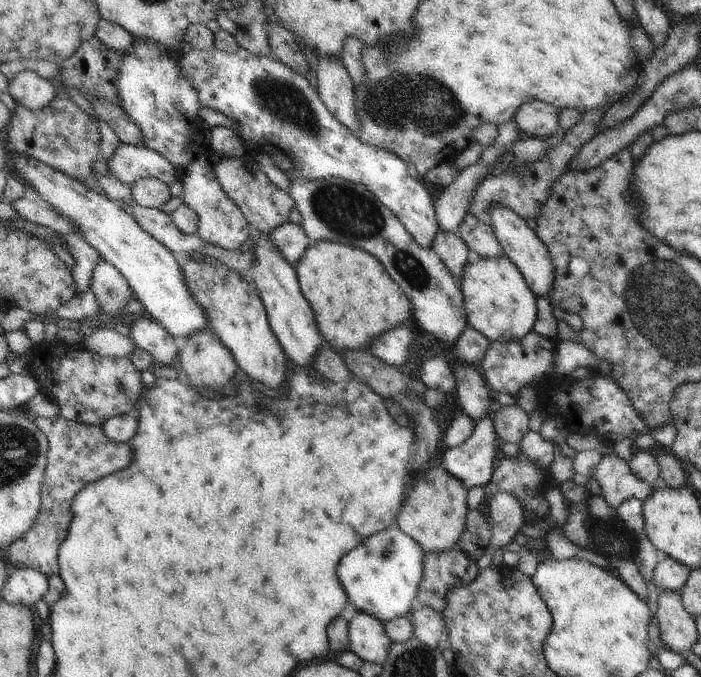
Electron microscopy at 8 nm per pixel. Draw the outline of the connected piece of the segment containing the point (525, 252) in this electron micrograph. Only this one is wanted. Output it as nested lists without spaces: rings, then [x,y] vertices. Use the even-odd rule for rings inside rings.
[[[502,205],[492,207],[486,219],[493,228],[494,236],[501,244],[504,254],[508,255],[509,259],[520,269],[532,292],[537,297],[548,296],[554,282],[555,270],[548,247],[538,238],[536,231],[530,229],[517,212]]]

